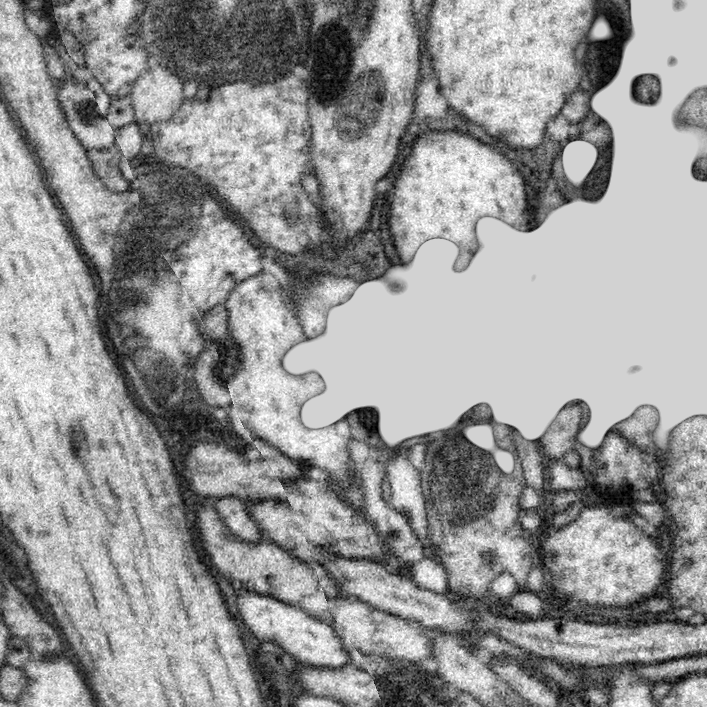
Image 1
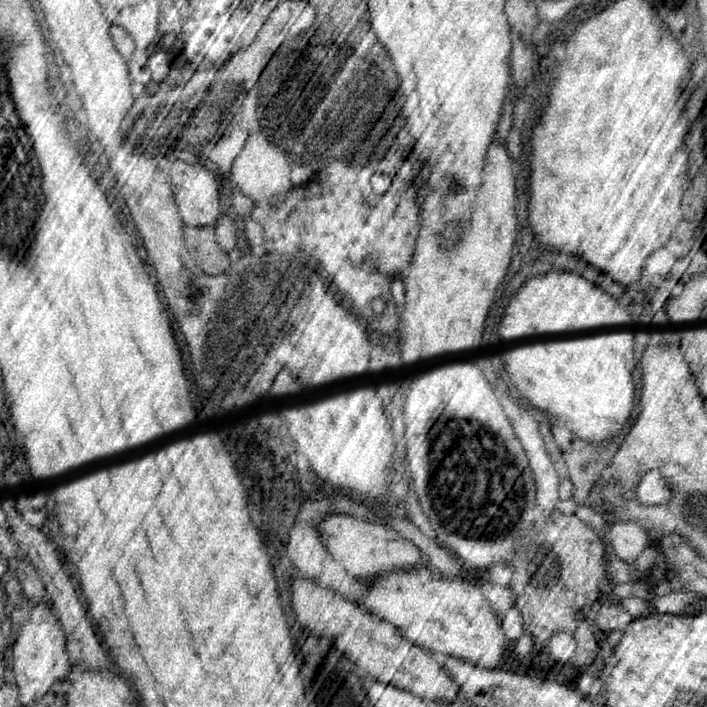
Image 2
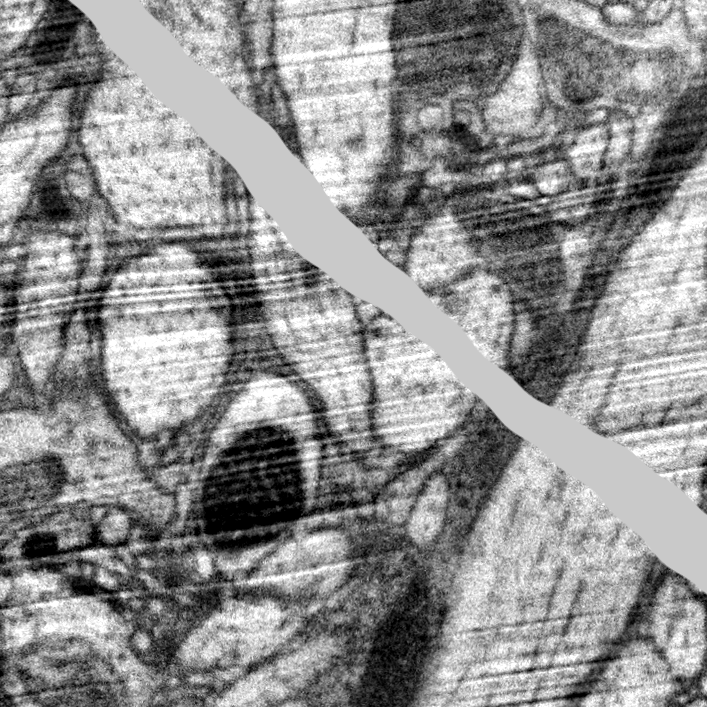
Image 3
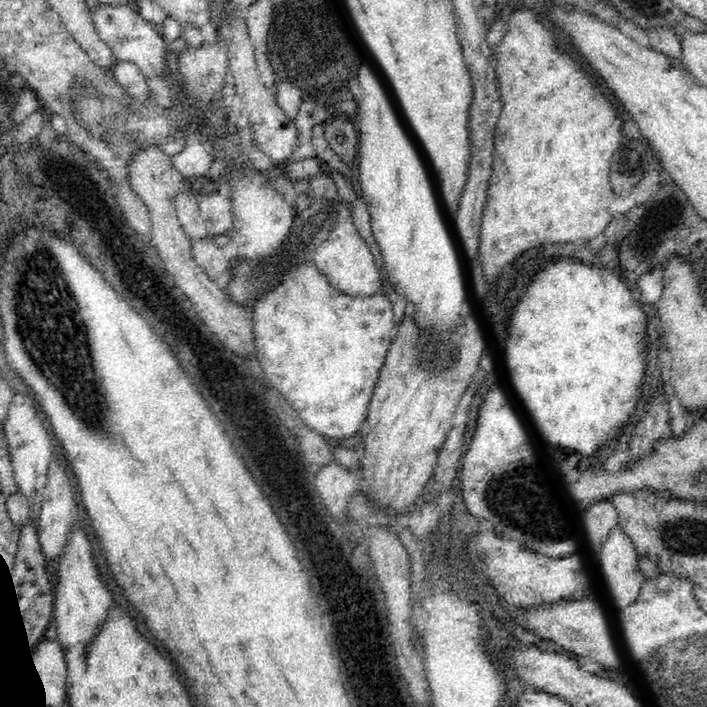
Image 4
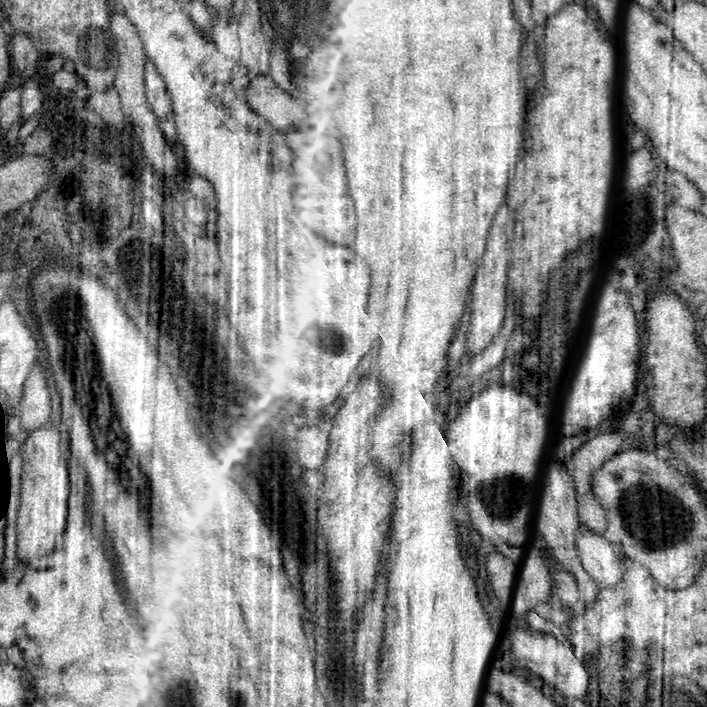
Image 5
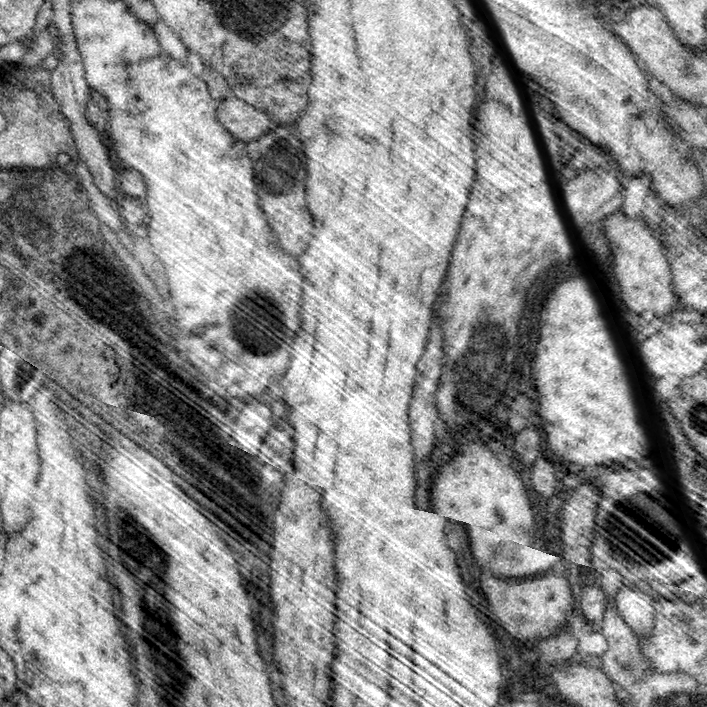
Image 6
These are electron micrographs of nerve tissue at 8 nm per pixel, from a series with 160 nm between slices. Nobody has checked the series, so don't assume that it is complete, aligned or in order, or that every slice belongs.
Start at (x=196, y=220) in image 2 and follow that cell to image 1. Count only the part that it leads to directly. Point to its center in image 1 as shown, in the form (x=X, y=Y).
(x=93, y=121)

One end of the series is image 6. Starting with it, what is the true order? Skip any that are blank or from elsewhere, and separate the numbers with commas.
6, 5, 4, 3, 2, 1

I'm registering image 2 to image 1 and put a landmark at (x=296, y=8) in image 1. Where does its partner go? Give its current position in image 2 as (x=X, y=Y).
(x=403, y=104)

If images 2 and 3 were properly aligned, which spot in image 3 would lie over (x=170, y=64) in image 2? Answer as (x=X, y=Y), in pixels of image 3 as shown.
(x=621, y=13)

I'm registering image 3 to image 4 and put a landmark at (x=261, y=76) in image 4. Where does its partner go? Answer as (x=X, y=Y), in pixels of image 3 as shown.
(x=508, y=46)

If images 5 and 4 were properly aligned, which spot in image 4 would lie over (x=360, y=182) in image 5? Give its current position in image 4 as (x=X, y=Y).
(x=375, y=220)

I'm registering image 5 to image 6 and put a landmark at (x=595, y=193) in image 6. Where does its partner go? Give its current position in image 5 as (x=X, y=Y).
(x=636, y=165)

